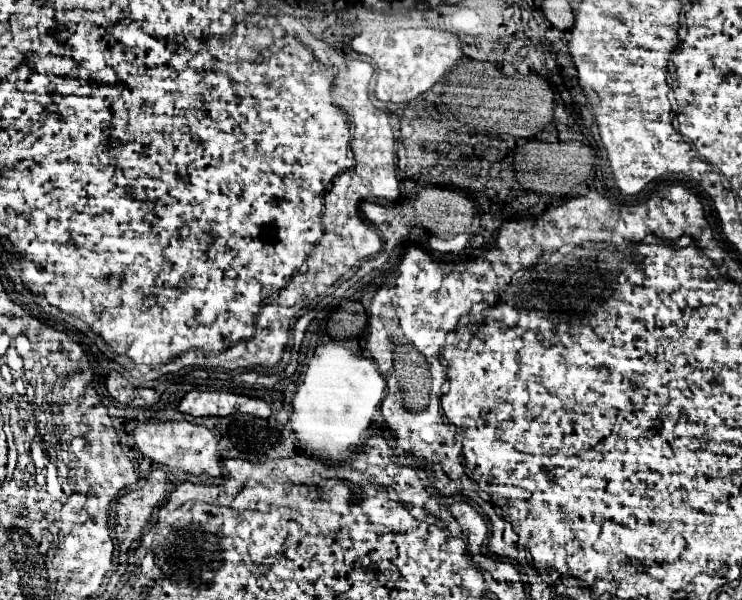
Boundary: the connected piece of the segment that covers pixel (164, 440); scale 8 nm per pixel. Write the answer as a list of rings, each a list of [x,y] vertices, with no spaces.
[[[148,421],[134,429],[136,447],[150,461],[164,465],[168,469],[180,469],[196,477],[220,477],[222,467],[216,457],[218,441],[210,429],[204,425],[194,425],[188,421]]]

